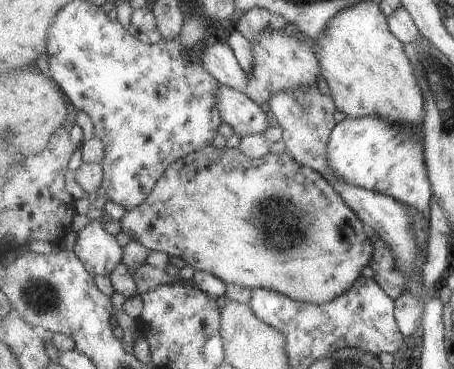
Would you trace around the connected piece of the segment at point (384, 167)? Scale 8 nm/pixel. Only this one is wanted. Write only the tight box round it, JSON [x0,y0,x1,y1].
[328,116,433,218]

